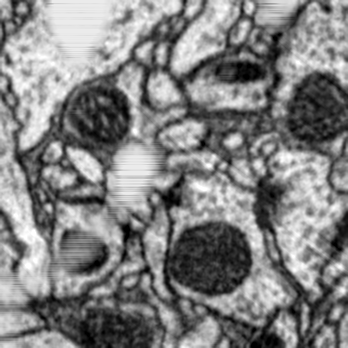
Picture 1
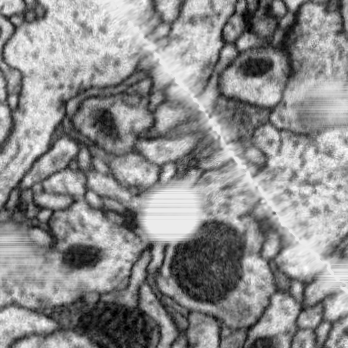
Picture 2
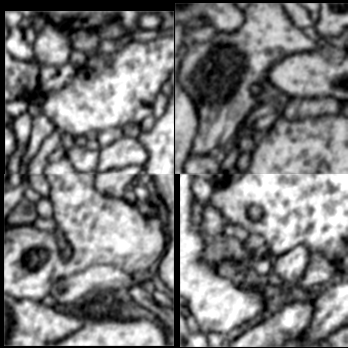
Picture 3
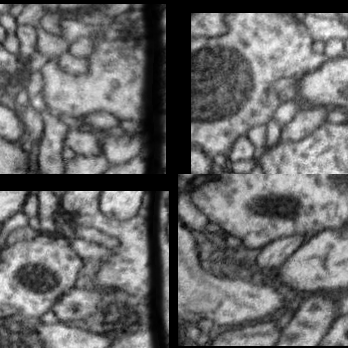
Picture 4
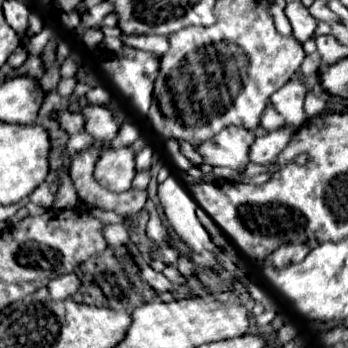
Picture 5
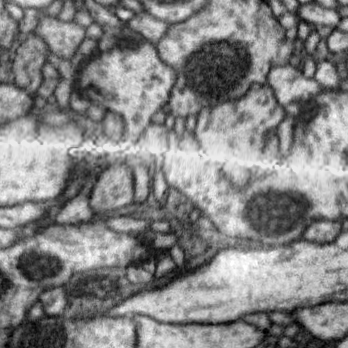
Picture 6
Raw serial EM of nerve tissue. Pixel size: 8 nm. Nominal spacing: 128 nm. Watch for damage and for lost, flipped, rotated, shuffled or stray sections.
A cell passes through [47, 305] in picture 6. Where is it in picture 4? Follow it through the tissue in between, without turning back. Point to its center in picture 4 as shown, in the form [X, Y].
[80, 304]

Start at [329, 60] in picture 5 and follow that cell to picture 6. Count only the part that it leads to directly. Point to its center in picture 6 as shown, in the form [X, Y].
[340, 42]

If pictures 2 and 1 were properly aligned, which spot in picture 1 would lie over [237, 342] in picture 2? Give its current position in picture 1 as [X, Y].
[241, 329]

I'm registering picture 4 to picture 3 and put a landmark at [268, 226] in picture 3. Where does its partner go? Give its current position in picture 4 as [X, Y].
[249, 225]

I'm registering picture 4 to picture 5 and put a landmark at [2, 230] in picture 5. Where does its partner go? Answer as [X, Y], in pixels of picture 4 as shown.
[0, 251]

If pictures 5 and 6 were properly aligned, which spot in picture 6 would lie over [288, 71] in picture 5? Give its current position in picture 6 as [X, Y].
[287, 57]

